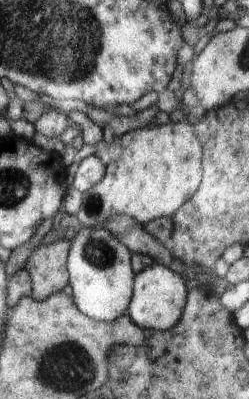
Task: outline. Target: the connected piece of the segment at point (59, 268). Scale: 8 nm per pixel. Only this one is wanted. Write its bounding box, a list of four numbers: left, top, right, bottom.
[25,240,71,301]

